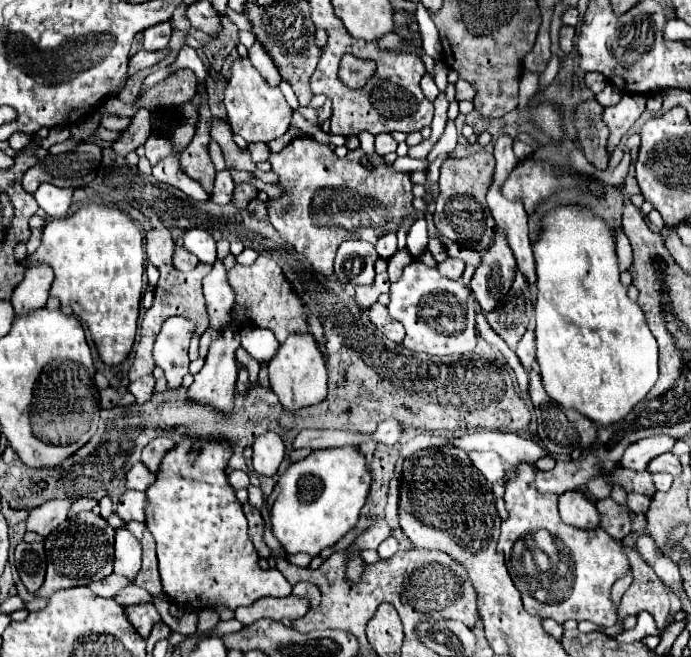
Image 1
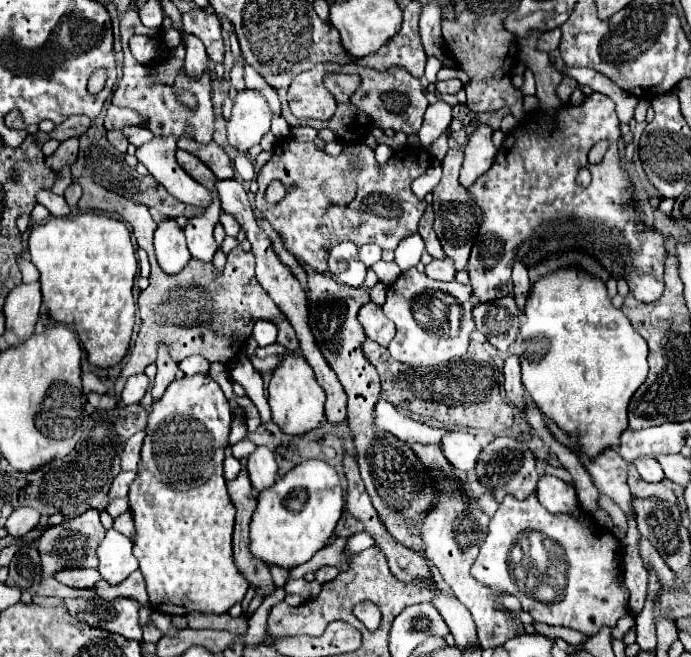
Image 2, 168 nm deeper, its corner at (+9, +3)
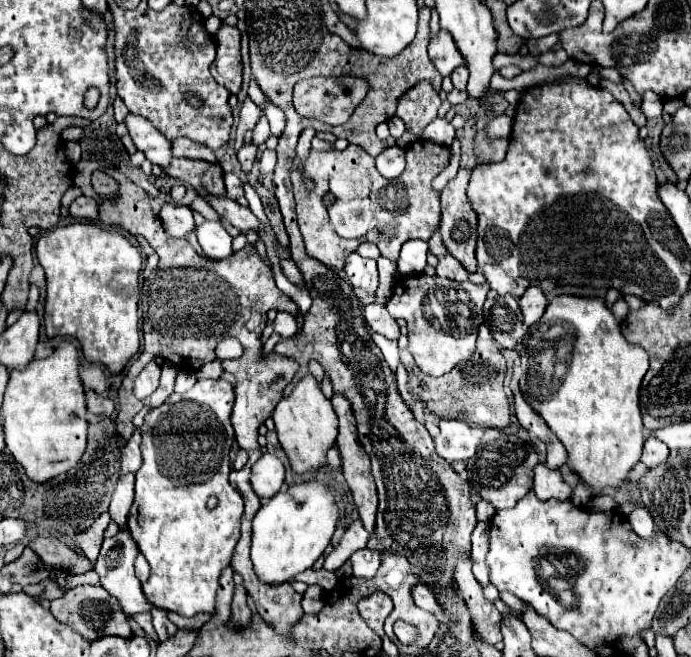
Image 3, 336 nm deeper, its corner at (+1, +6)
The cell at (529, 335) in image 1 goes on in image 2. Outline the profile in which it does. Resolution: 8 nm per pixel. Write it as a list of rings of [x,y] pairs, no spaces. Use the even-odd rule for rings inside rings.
[[[512,356],[506,360],[504,364],[504,392],[506,398],[518,408],[520,416],[524,416],[524,408],[526,408],[526,392],[524,386],[520,382],[520,362],[518,356]]]

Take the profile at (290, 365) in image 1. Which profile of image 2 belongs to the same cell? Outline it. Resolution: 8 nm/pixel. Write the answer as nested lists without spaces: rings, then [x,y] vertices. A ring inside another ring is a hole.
[[[284,356],[284,362],[274,370],[268,388],[268,404],[272,410],[272,420],[284,434],[304,436],[322,426],[324,418],[324,390],[316,382],[314,370],[300,356]]]

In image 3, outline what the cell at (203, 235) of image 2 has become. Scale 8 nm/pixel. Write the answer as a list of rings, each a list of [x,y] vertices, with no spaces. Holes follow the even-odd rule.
[[[202,223],[196,227],[198,243],[206,257],[210,259],[224,259],[232,255],[232,237],[222,227],[222,223]]]

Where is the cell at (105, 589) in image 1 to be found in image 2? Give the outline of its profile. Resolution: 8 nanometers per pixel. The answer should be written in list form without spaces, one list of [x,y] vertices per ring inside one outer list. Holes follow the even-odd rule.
[[[64,568],[54,578],[72,588],[88,588],[100,580],[100,574],[96,568]]]

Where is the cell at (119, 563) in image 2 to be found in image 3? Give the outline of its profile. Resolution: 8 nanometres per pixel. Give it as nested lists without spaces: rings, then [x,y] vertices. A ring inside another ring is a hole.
[[[120,529],[114,537],[104,539],[102,549],[100,549],[100,555],[98,555],[98,561],[96,561],[96,573],[100,575],[102,587],[110,595],[114,595],[116,599],[120,599],[120,603],[124,605],[124,611],[128,615],[136,615],[136,613],[142,613],[142,611],[150,611],[152,609],[152,605],[148,603],[148,599],[142,593],[140,581],[134,575],[134,559],[136,559],[136,555],[138,555],[138,547],[132,541],[130,531],[128,529]]]

